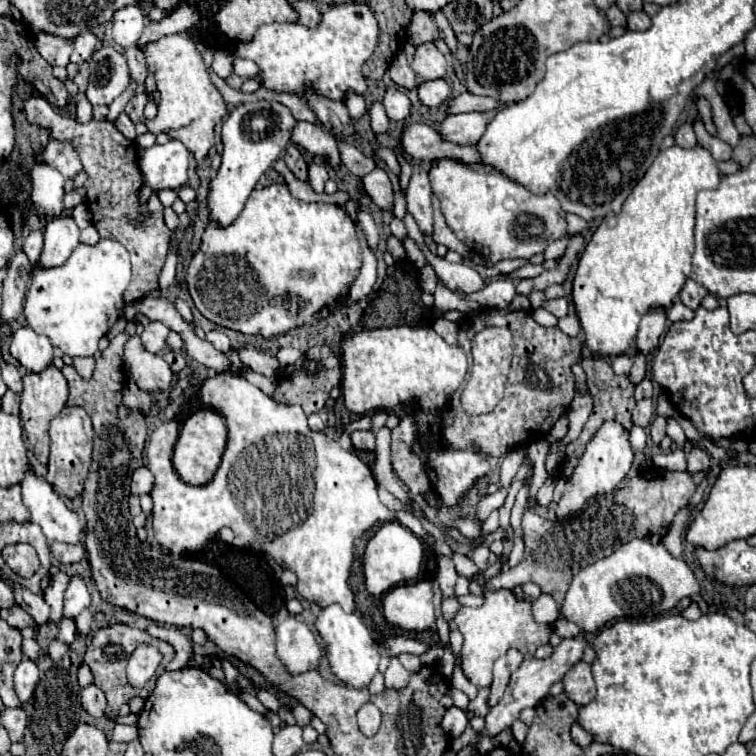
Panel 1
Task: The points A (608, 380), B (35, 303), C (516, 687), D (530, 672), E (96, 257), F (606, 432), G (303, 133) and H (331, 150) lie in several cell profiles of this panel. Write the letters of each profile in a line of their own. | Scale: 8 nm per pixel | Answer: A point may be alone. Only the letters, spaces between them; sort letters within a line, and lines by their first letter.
A
B E
C D
F
G H

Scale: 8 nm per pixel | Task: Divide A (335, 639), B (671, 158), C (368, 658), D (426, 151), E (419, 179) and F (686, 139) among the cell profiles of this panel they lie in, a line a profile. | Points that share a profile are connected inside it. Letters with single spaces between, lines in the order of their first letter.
A C
B
D
E
F

